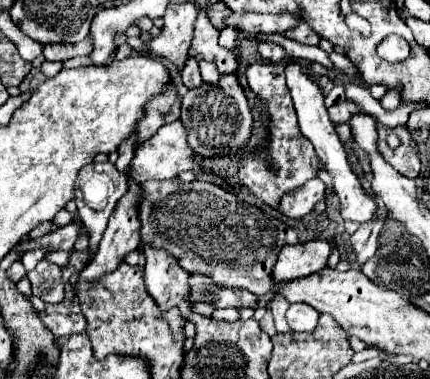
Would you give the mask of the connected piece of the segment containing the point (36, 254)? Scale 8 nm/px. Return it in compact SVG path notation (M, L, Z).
M42 248L42 250L34 250L34 252L26 252L24 254L24 258L22 258L22 264L24 264L24 268L30 272L30 270L34 270L36 268L36 264L46 256L50 252L50 248Z

